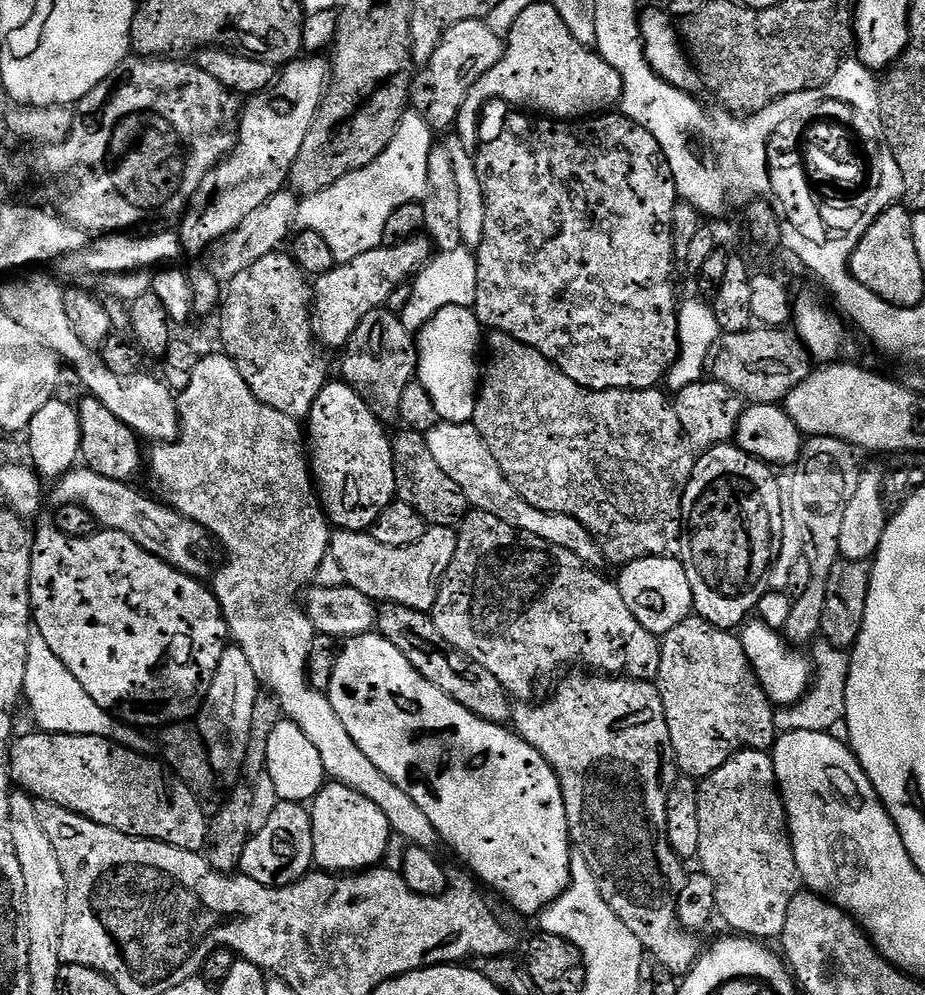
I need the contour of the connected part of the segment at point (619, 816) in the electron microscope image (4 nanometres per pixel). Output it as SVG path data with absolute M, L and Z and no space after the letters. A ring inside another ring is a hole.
M584 674L588 676L568 676L560 684L560 689L549 698L545 704L537 702L520 702L512 709L511 727L516 735L521 736L554 770L558 782L562 786L562 798L566 802L566 822L568 823L568 833L572 836L573 849L592 867L592 873L600 882L600 893L606 898L610 910L626 922L626 926L638 938L638 942L644 948L645 953L651 959L662 962L666 970L674 978L683 978L688 975L688 971L696 964L702 955L699 935L693 934L687 928L680 926L680 919L676 916L676 899L680 897L680 891L686 879L685 861L680 859L668 841L666 834L666 802L670 790L675 786L678 779L678 769L674 758L674 746L670 742L670 726L666 726L666 710L662 706L662 698L655 683L650 680L629 680L626 676L609 676L607 674Z

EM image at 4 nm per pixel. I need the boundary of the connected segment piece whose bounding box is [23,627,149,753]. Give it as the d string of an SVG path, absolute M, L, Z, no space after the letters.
M36 627L30 630L30 650L26 650L26 682L23 699L32 707L32 716L36 719L35 727L41 732L57 732L58 734L78 734L79 736L97 736L106 738L114 744L133 748L135 752L147 753L147 735L141 734L133 725L117 720L112 713L102 710L90 694L86 694L82 682L66 670L62 658L50 650L46 638Z

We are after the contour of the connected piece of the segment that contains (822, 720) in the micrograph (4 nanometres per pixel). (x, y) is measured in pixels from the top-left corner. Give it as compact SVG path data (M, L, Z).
M816 642L810 648L810 663L814 669L812 683L808 693L797 704L781 707L776 712L776 731L797 732L832 732L836 723L844 720L846 710L846 682L850 674L850 656L843 648L835 648L823 642Z

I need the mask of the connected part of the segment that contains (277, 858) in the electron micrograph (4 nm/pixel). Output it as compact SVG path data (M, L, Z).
M281 800L276 805L270 822L262 830L253 832L242 850L242 862L239 871L267 888L290 886L296 880L308 875L314 861L314 834L312 833L312 814L303 803L295 804Z

